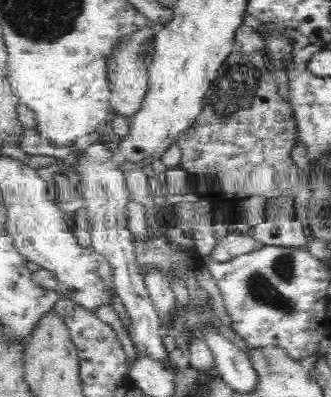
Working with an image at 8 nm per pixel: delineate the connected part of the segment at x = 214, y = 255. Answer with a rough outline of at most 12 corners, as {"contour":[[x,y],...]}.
{"contour":[[232,230],[216,243],[209,258],[229,262],[266,244]]}

